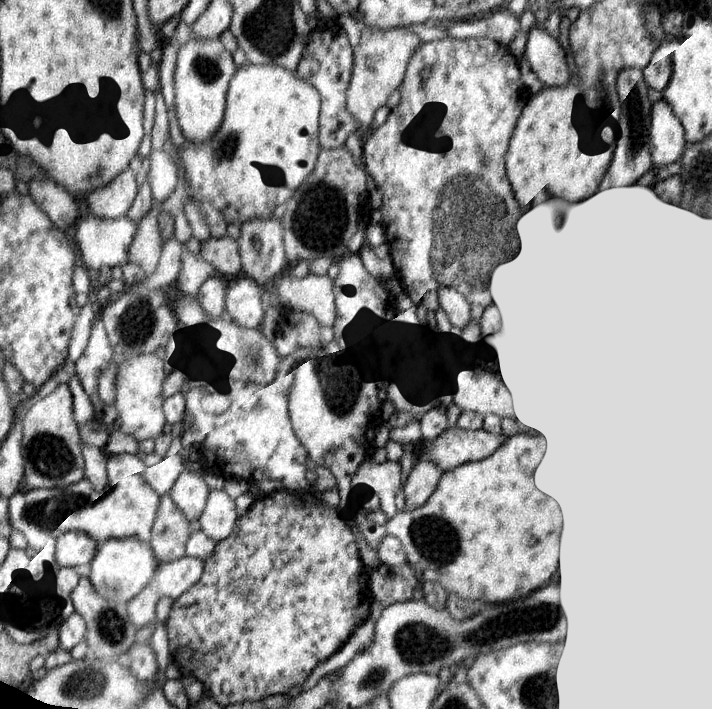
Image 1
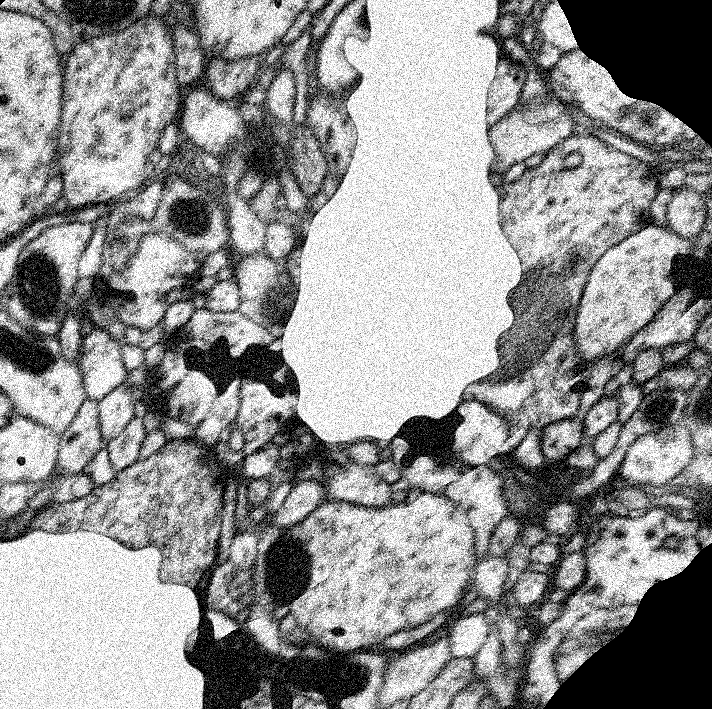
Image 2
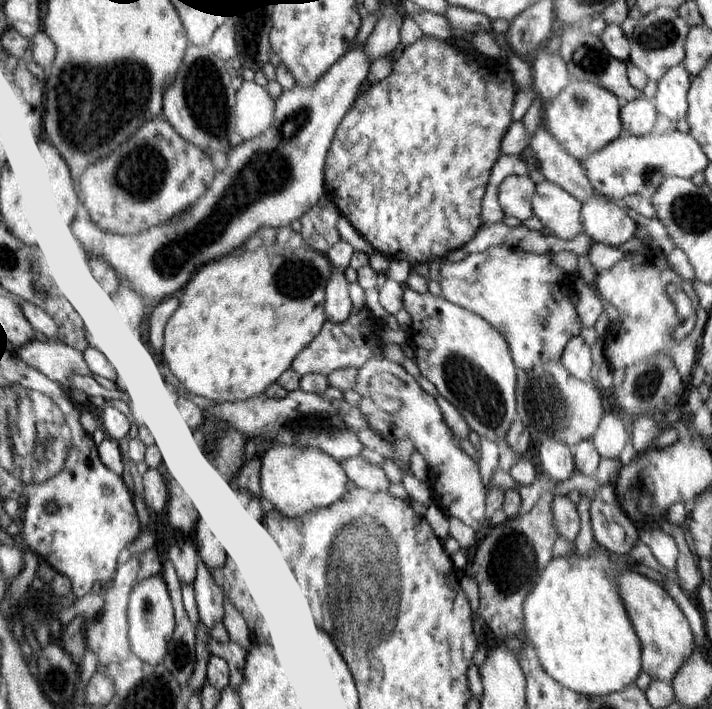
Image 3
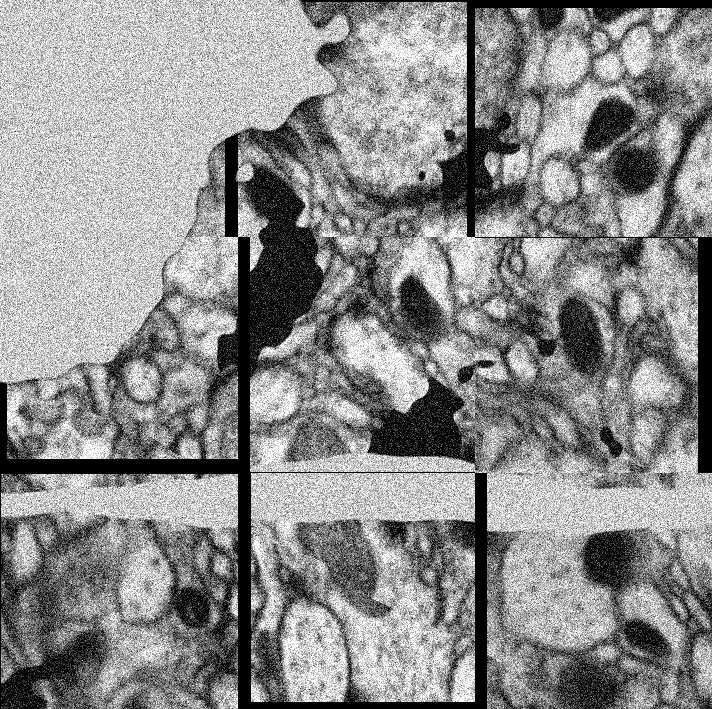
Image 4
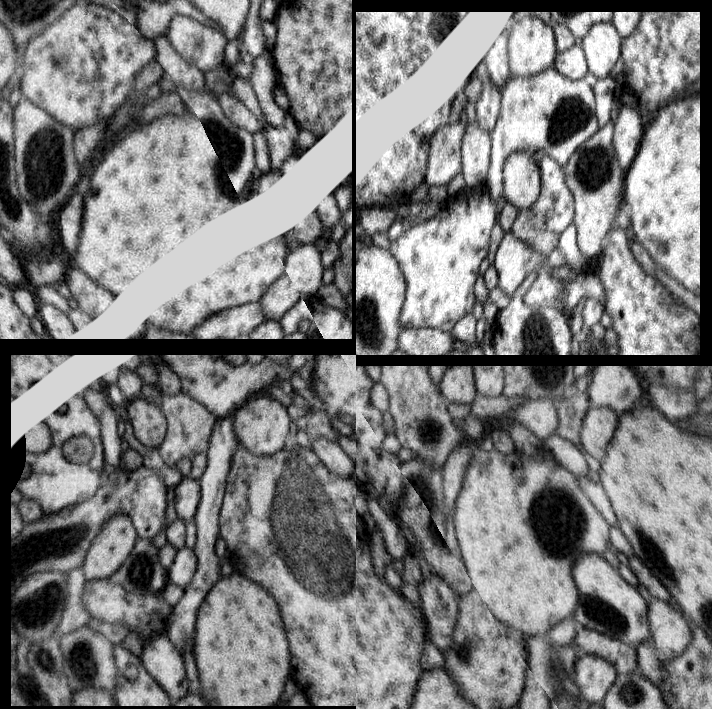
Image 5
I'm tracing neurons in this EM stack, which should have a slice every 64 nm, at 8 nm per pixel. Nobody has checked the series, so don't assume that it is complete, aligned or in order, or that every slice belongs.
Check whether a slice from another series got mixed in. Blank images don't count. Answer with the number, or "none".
none

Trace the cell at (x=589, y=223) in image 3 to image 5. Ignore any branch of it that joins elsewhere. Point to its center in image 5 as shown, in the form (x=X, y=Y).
(x=522, y=180)

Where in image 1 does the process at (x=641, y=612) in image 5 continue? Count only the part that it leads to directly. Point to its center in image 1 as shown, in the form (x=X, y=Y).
(x=201, y=70)

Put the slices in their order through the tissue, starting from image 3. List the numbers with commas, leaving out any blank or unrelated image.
3, 2, 1, 4, 5

